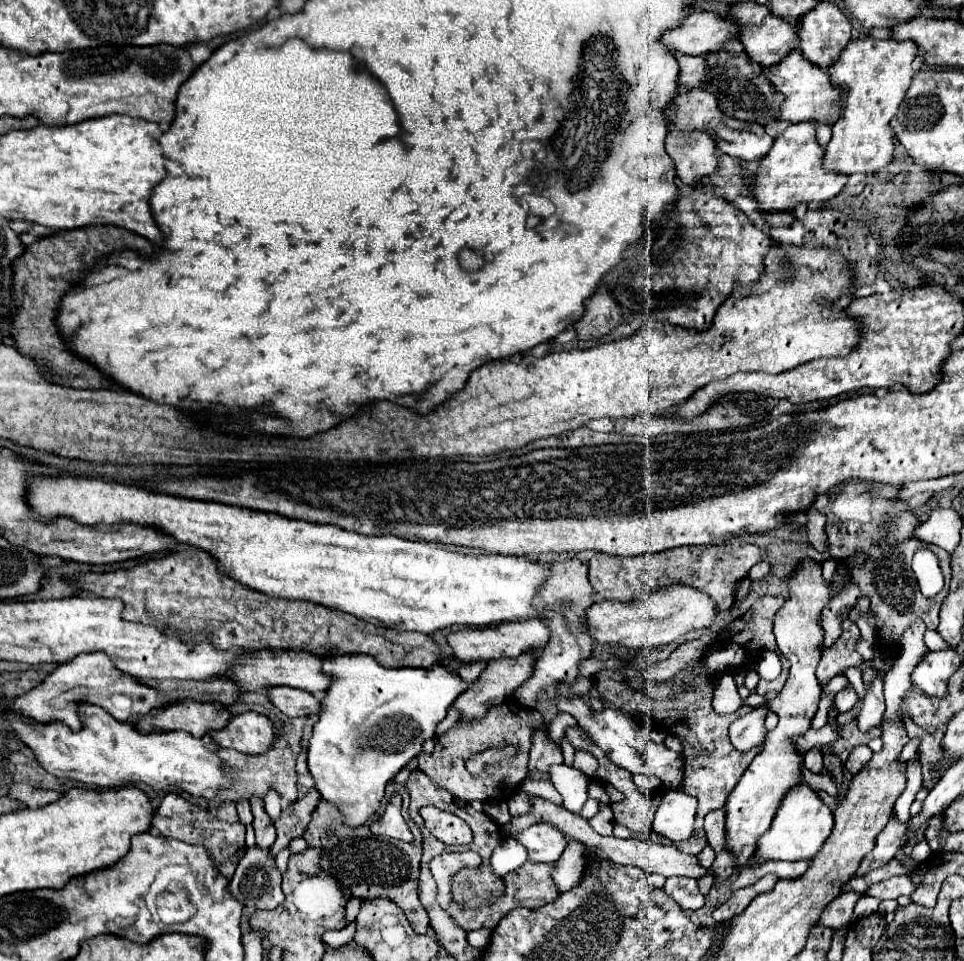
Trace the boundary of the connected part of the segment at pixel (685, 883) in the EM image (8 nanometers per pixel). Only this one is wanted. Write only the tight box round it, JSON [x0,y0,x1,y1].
[663,876,705,910]

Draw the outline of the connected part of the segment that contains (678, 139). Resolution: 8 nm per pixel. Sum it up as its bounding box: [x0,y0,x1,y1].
[665,130,717,186]

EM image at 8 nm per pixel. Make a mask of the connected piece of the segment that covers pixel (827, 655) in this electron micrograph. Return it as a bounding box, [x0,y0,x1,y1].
[816,618,863,684]

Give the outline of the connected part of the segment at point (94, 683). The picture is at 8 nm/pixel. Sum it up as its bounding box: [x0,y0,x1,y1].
[13,652,163,730]

